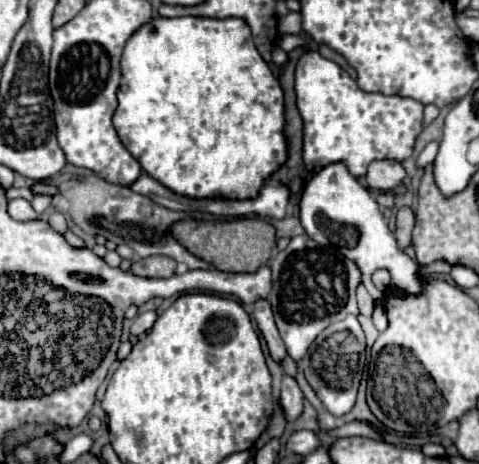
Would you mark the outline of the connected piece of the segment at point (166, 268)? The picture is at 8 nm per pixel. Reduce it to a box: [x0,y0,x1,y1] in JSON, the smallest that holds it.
[129,256,177,278]

